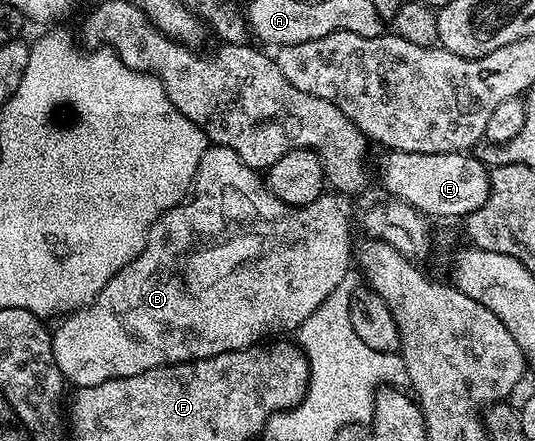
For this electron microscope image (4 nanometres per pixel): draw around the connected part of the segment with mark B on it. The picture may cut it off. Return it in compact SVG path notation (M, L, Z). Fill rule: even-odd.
M213 144L207 145L204 156L198 165L198 171L194 177L192 193L185 201L174 206L171 210L164 211L162 215L152 224L150 228L150 235L147 238L147 243L144 244L143 250L138 256L123 268L122 271L116 272L106 286L95 297L94 301L88 303L84 308L75 310L73 313L67 313L65 317L57 323L58 327L53 327L52 337L54 339L54 355L56 356L56 364L60 368L63 379L67 383L70 382L74 388L81 388L83 386L95 386L96 384L104 384L104 380L112 380L113 378L123 378L124 376L136 376L148 372L157 366L174 366L177 362L195 362L197 358L211 358L217 354L224 352L232 352L233 350L246 350L250 346L257 347L263 340L273 339L275 336L286 336L289 332L297 331L299 326L304 324L304 320L308 320L308 316L312 316L312 312L316 312L316 308L320 308L320 304L324 304L324 300L328 300L328 296L332 296L332 288L336 288L336 284L340 284L340 280L344 280L344 276L352 268L352 246L350 250L350 202L351 199L347 195L339 194L337 192L324 192L315 202L307 206L289 206L281 202L270 187L266 185L263 175L259 171L253 170L248 164L244 164L244 160L240 160L240 156L236 156L236 152L232 152L232 148L224 148L223 146L216 146Z

